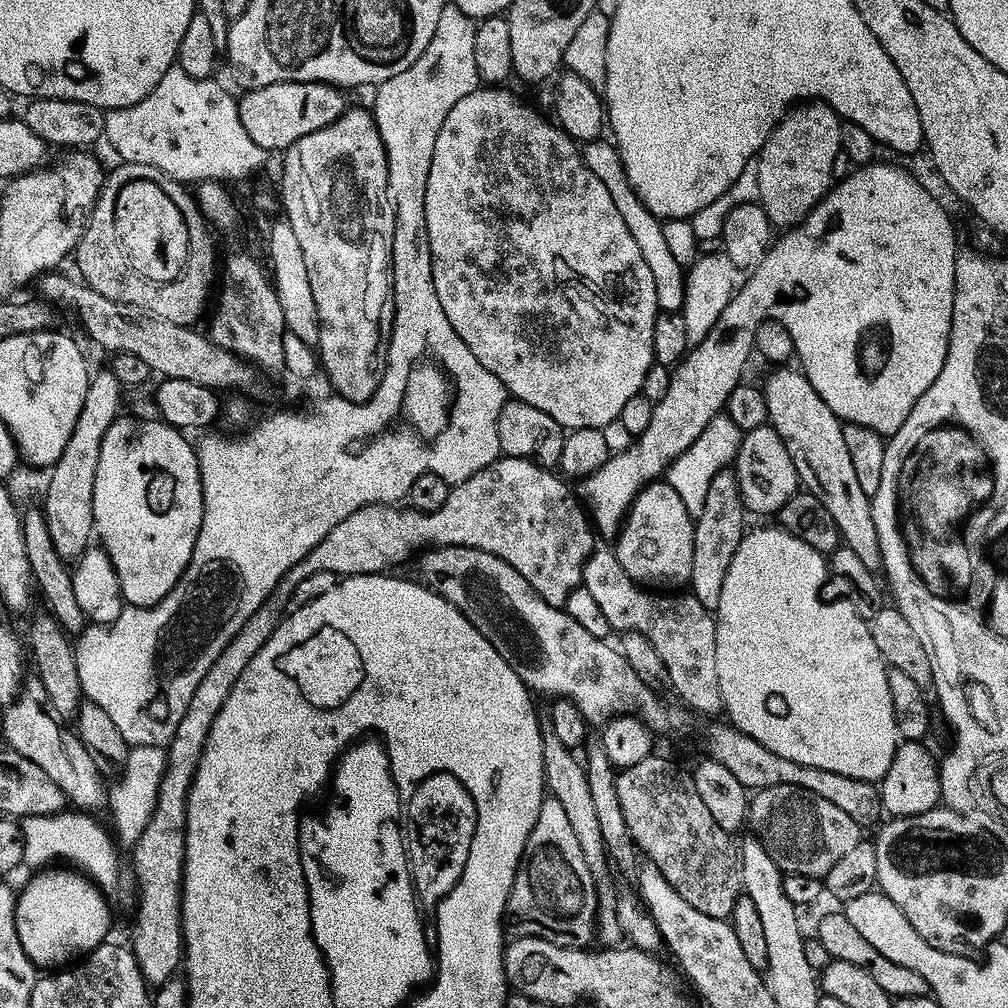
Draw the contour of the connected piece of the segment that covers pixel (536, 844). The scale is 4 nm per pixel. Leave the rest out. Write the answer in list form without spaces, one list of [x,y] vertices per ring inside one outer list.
[[[550,794],[545,795],[538,810],[538,822],[534,822],[534,830],[530,830],[530,838],[526,838],[520,865],[514,874],[514,886],[510,890],[506,920],[510,928],[512,923],[516,936],[537,936],[567,948],[587,949],[591,945],[588,943],[597,935],[596,880],[586,866],[586,858],[582,858],[582,846],[578,846],[578,837],[566,819],[566,809]]]

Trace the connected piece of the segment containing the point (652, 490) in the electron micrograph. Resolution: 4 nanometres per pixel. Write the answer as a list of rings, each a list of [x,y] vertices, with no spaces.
[[[653,482],[643,488],[632,499],[628,508],[628,515],[620,525],[618,535],[615,537],[614,551],[622,570],[635,580],[637,584],[647,585],[647,580],[665,580],[668,584],[684,584],[690,581],[690,566],[694,558],[694,517],[686,510],[682,498],[678,498],[678,490],[666,482]]]

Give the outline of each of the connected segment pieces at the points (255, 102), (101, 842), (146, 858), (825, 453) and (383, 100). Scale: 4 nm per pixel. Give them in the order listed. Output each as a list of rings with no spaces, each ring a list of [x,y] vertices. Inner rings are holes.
[[[283,80],[270,86],[248,88],[245,93],[238,100],[242,126],[246,126],[246,134],[250,134],[250,138],[254,138],[254,142],[258,142],[268,154],[287,150],[306,134],[330,126],[330,122],[337,120],[346,110],[345,93],[335,84]]]
[[[68,808],[53,816],[23,817],[20,829],[24,835],[24,864],[40,870],[53,862],[77,862],[75,865],[103,891],[111,891],[120,877],[122,865],[109,834],[91,816],[87,811]]]
[[[501,455],[490,466],[478,470],[470,478],[466,478],[461,484],[455,485],[449,491],[446,502],[441,508],[433,512],[421,512],[411,506],[393,506],[392,504],[368,504],[359,508],[350,518],[342,518],[318,546],[314,546],[304,555],[276,584],[276,591],[268,595],[263,606],[254,610],[254,614],[242,624],[242,630],[234,634],[234,638],[214,658],[214,666],[206,670],[202,682],[198,682],[198,690],[194,690],[194,698],[190,698],[190,706],[186,706],[186,714],[182,722],[178,722],[178,730],[174,730],[172,740],[166,746],[167,758],[165,772],[162,774],[161,784],[158,786],[157,805],[146,823],[146,828],[131,845],[132,865],[130,871],[136,878],[137,897],[134,901],[134,913],[136,921],[132,924],[132,941],[130,947],[136,956],[140,972],[149,985],[159,986],[177,975],[184,959],[184,934],[180,927],[180,893],[184,878],[184,839],[186,838],[186,806],[188,795],[192,789],[192,779],[196,776],[196,767],[200,765],[200,755],[204,749],[206,738],[210,734],[210,726],[222,708],[222,702],[230,694],[234,682],[246,670],[250,658],[258,654],[258,650],[274,634],[281,615],[280,607],[286,605],[292,599],[292,592],[298,586],[298,582],[310,578],[310,574],[318,574],[321,570],[330,570],[337,578],[346,576],[367,576],[381,571],[380,564],[388,564],[392,556],[400,552],[400,544],[422,544],[421,546],[464,546],[476,547],[478,550],[489,551],[497,555],[502,561],[518,570],[522,577],[526,578],[534,591],[540,595],[546,603],[552,607],[563,609],[566,598],[575,588],[581,587],[584,579],[584,563],[594,551],[592,536],[594,528],[582,507],[581,501],[563,484],[555,471],[525,460],[522,456]]]
[[[773,367],[772,373],[762,383],[768,424],[779,434],[782,442],[786,442],[786,450],[790,450],[790,459],[794,461],[794,470],[798,470],[801,485],[814,494],[814,498],[826,506],[830,518],[834,518],[843,547],[854,550],[866,570],[879,573],[884,563],[878,546],[878,534],[874,530],[872,501],[858,482],[850,450],[846,447],[844,424],[836,417],[834,410],[818,398],[818,390],[810,386],[803,371],[793,368]]]
[[[445,3],[430,46],[402,74],[394,74],[375,89],[374,115],[388,159],[388,195],[396,210],[394,238],[408,232],[426,232],[426,178],[430,178],[430,158],[434,158],[438,130],[442,130],[442,122],[454,105],[482,84],[478,66],[474,66],[476,25],[477,21],[462,14],[455,3]]]

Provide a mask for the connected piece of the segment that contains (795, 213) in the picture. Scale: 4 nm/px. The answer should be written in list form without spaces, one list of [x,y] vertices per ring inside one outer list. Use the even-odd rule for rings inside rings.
[[[801,102],[789,111],[788,115],[776,125],[776,129],[773,130],[768,136],[768,140],[762,145],[758,153],[758,182],[754,186],[755,191],[760,191],[760,196],[758,196],[758,203],[766,210],[768,215],[768,221],[773,224],[777,229],[787,230],[797,224],[800,221],[805,220],[808,217],[808,212],[810,211],[818,201],[824,197],[828,191],[833,187],[834,177],[832,171],[834,170],[834,158],[841,155],[840,150],[840,125],[842,121],[839,116],[837,116],[836,111],[832,109],[829,104],[823,102]]]

